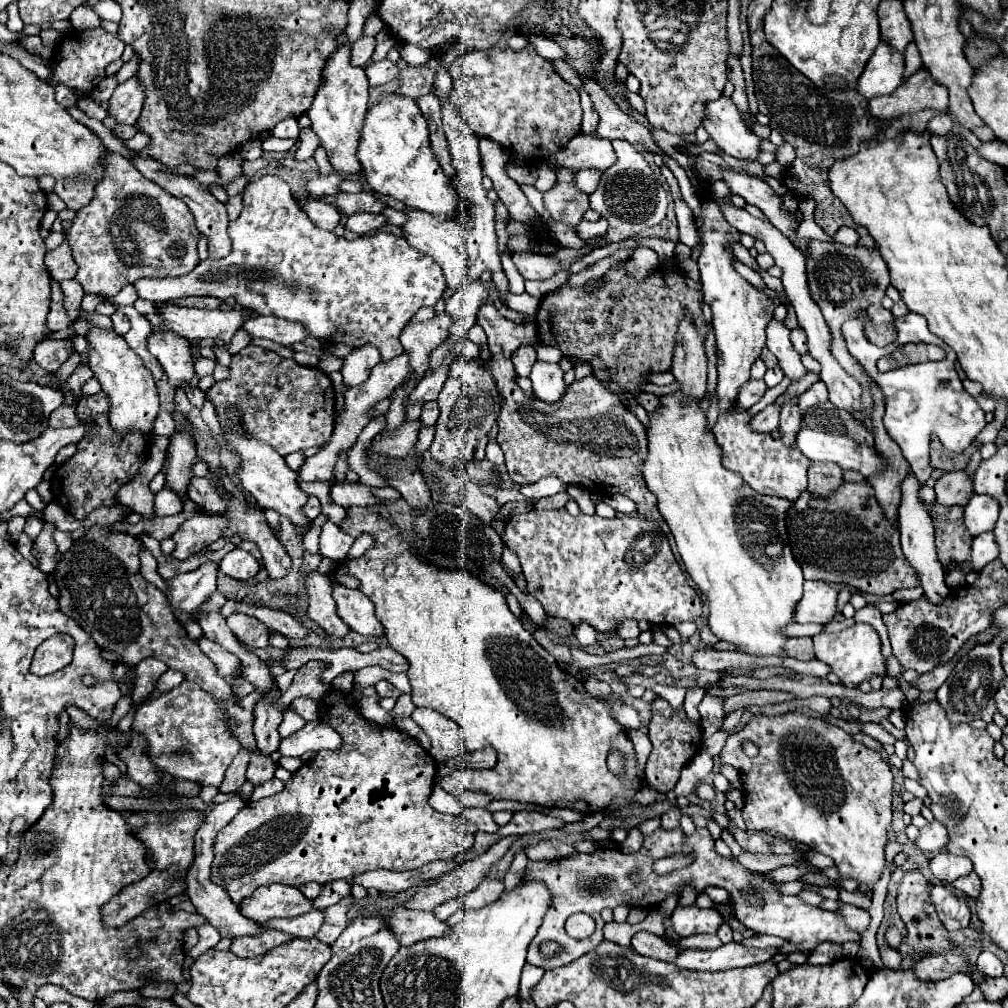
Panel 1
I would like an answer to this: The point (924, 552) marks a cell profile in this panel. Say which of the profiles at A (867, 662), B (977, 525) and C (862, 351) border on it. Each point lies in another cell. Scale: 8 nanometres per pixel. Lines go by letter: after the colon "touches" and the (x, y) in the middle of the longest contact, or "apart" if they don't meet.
A: apart
B: apart
C: touches (916, 477)

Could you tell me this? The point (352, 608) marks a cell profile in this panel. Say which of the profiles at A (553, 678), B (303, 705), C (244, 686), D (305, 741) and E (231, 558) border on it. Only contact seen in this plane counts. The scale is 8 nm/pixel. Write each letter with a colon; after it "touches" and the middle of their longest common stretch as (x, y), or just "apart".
A: touches (374, 610)
B: apart
C: apart
D: apart
E: apart

